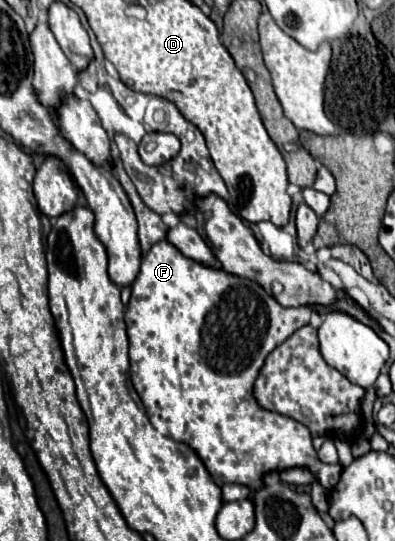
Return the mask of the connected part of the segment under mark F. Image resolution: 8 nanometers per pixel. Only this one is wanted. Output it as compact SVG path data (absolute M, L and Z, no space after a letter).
M168 241L154 243L144 255L124 315L130 341L130 379L152 425L168 437L192 447L216 485L236 483L254 491L262 487L266 473L280 473L292 467L308 469L328 491L338 483L342 467L326 465L318 459L312 447L312 435L304 425L284 415L264 411L256 399L252 399L252 383L266 355L284 343L292 331L310 323L310 313L310 307L282 307L260 285L220 269L204 267L180 255Z

